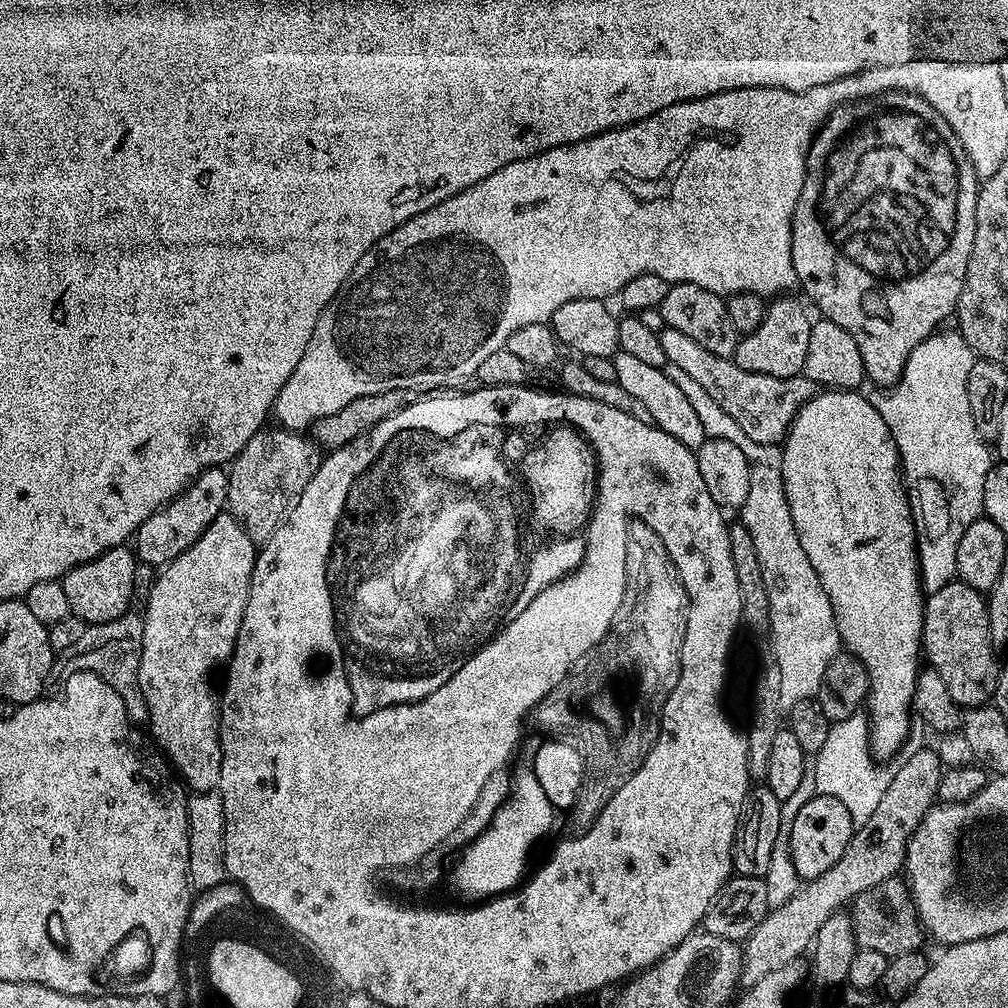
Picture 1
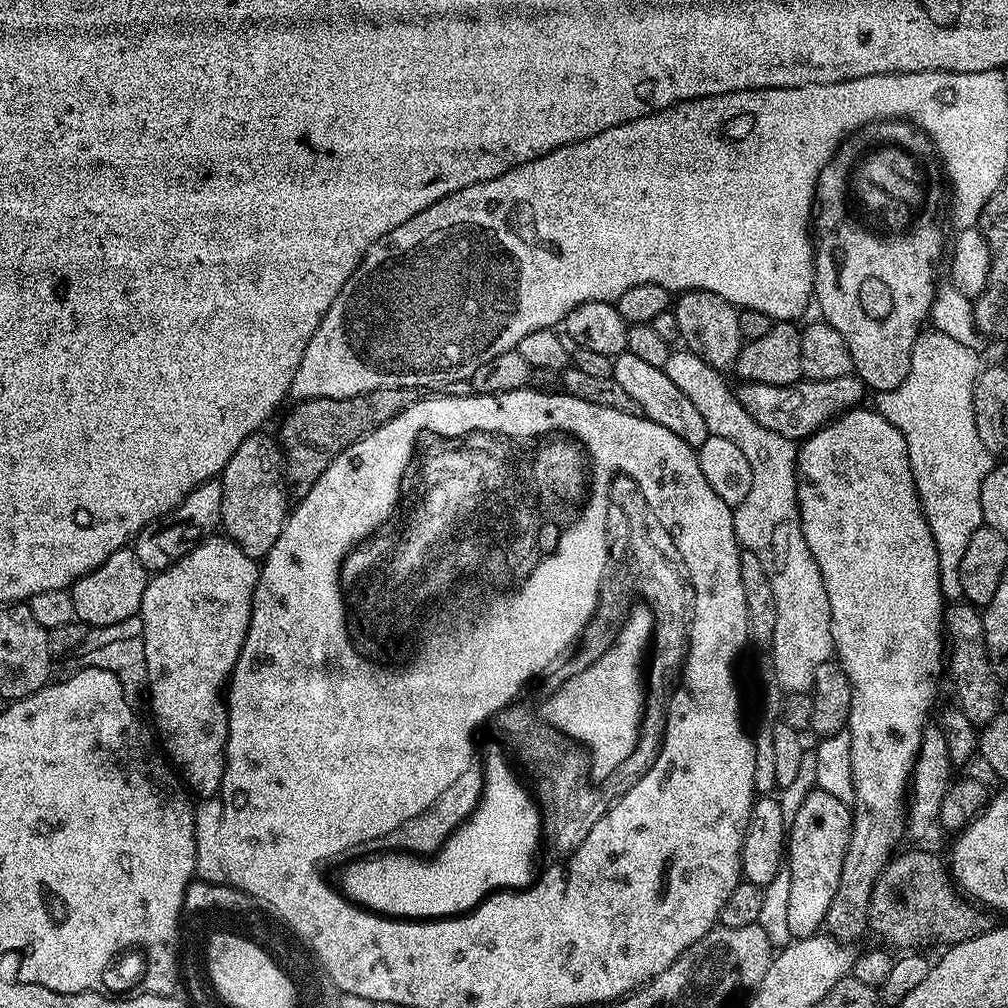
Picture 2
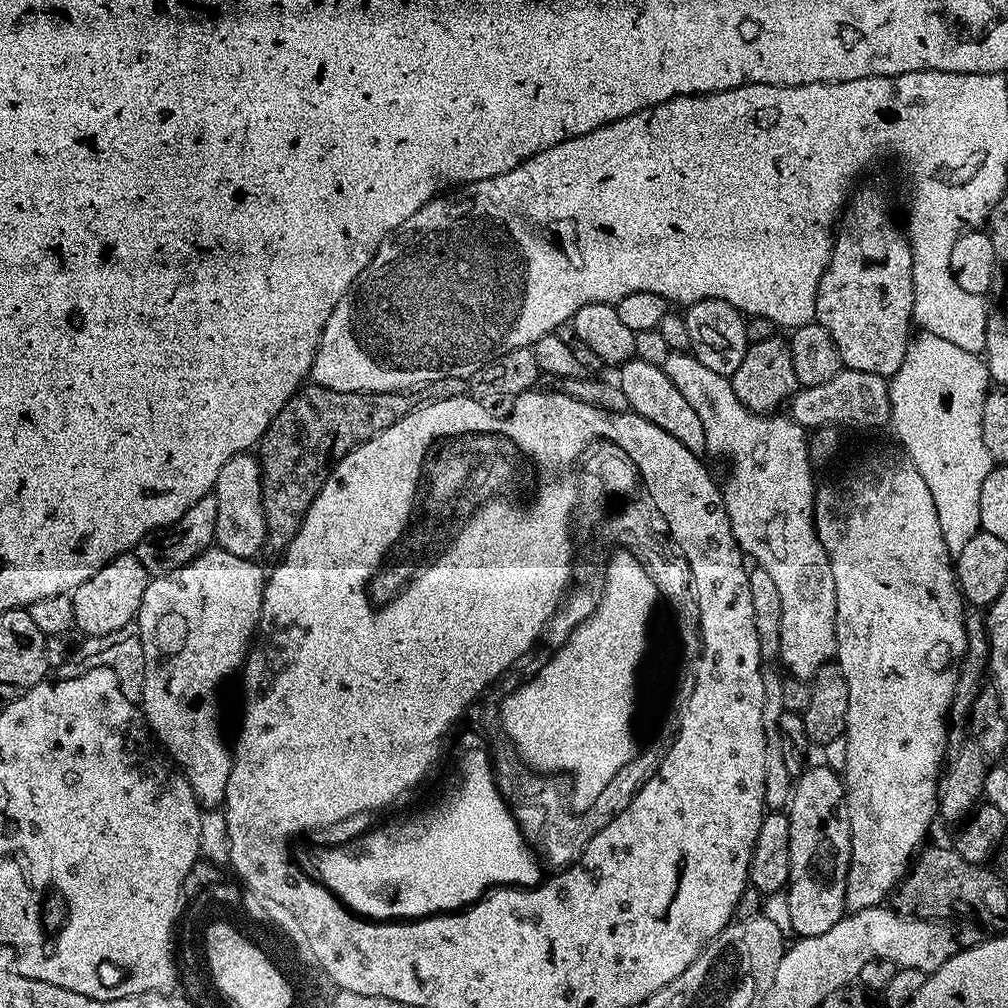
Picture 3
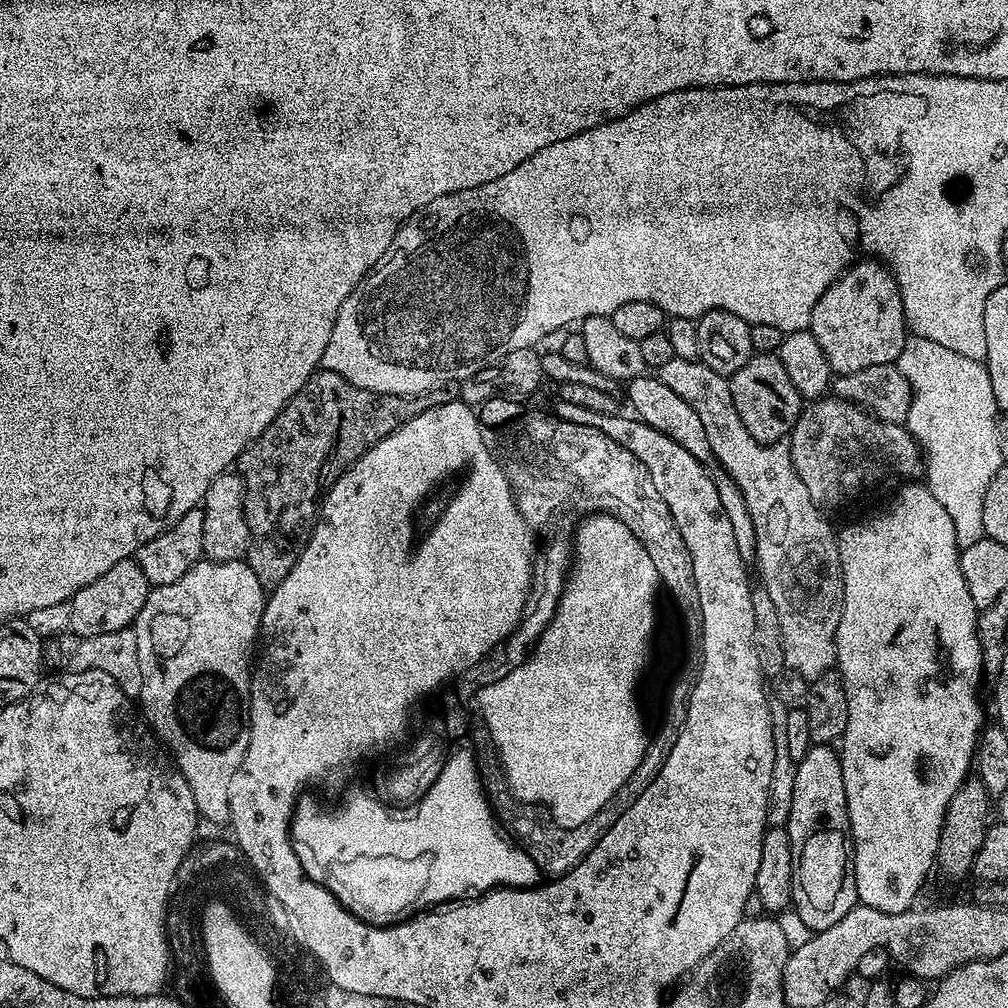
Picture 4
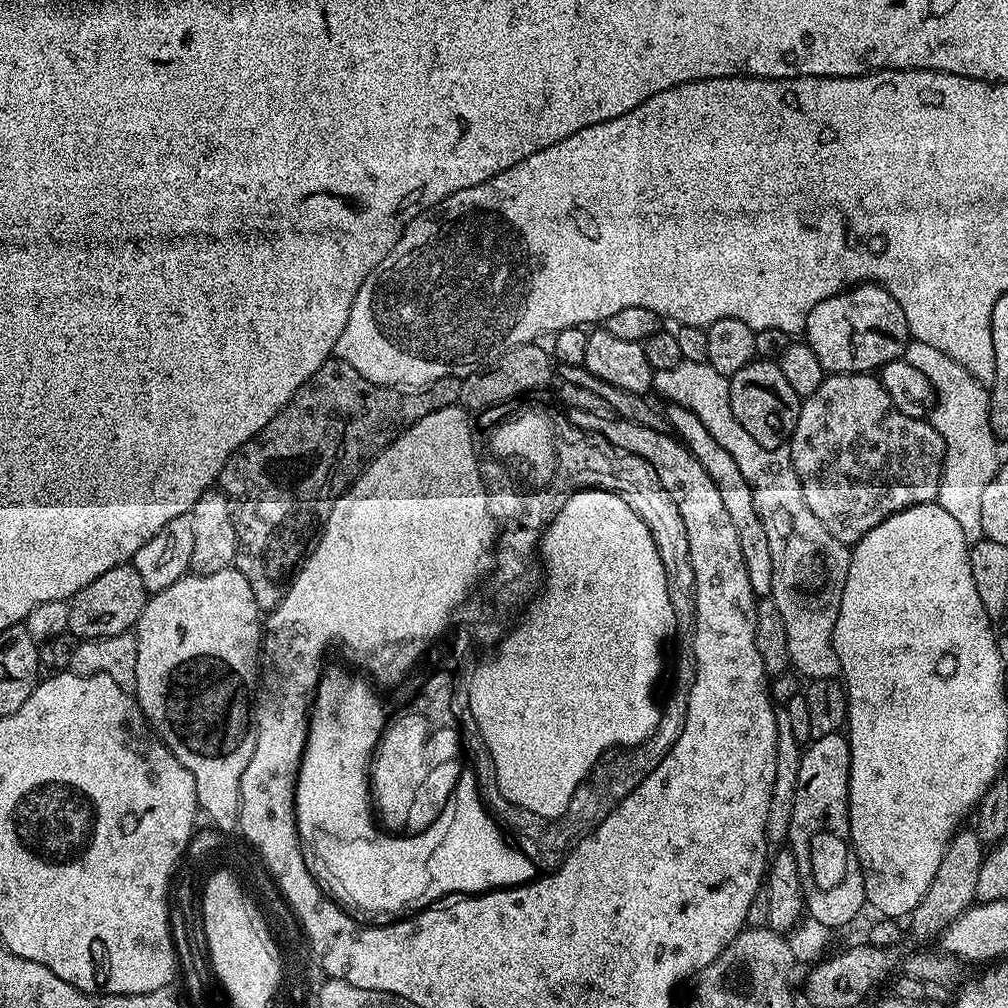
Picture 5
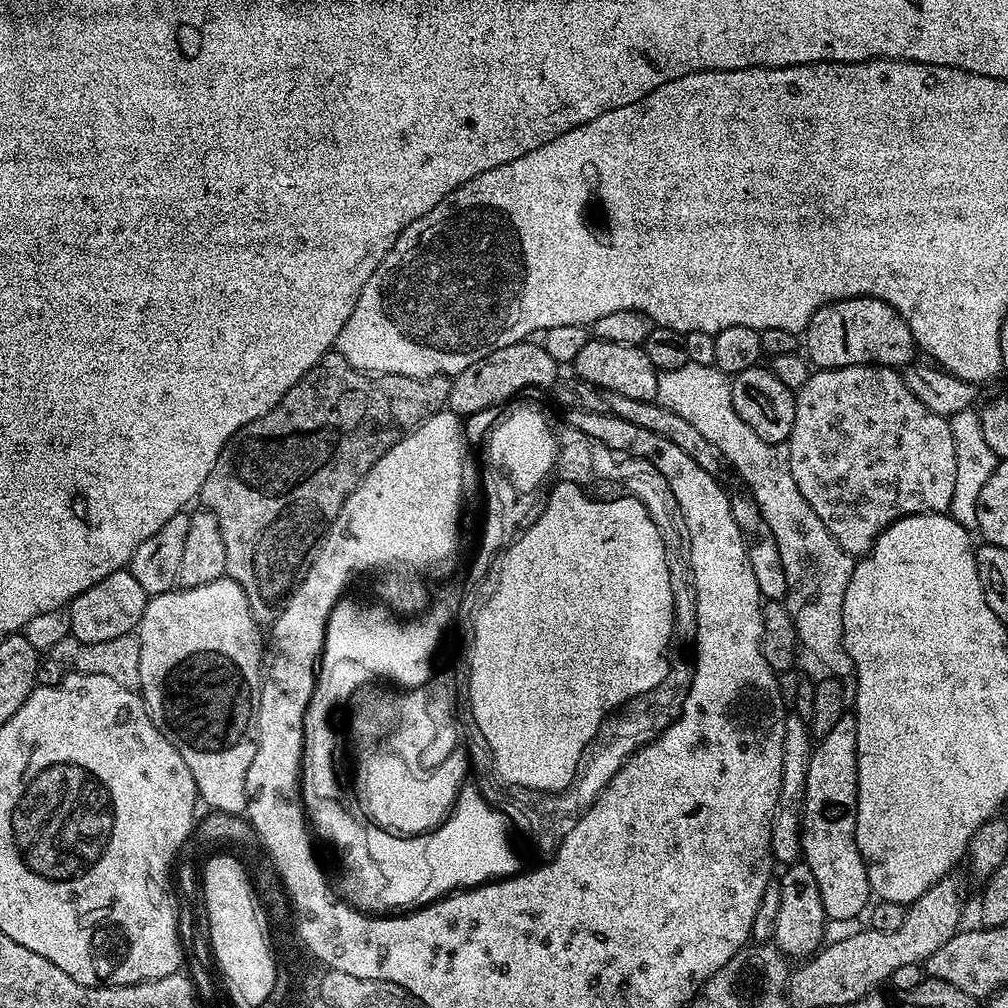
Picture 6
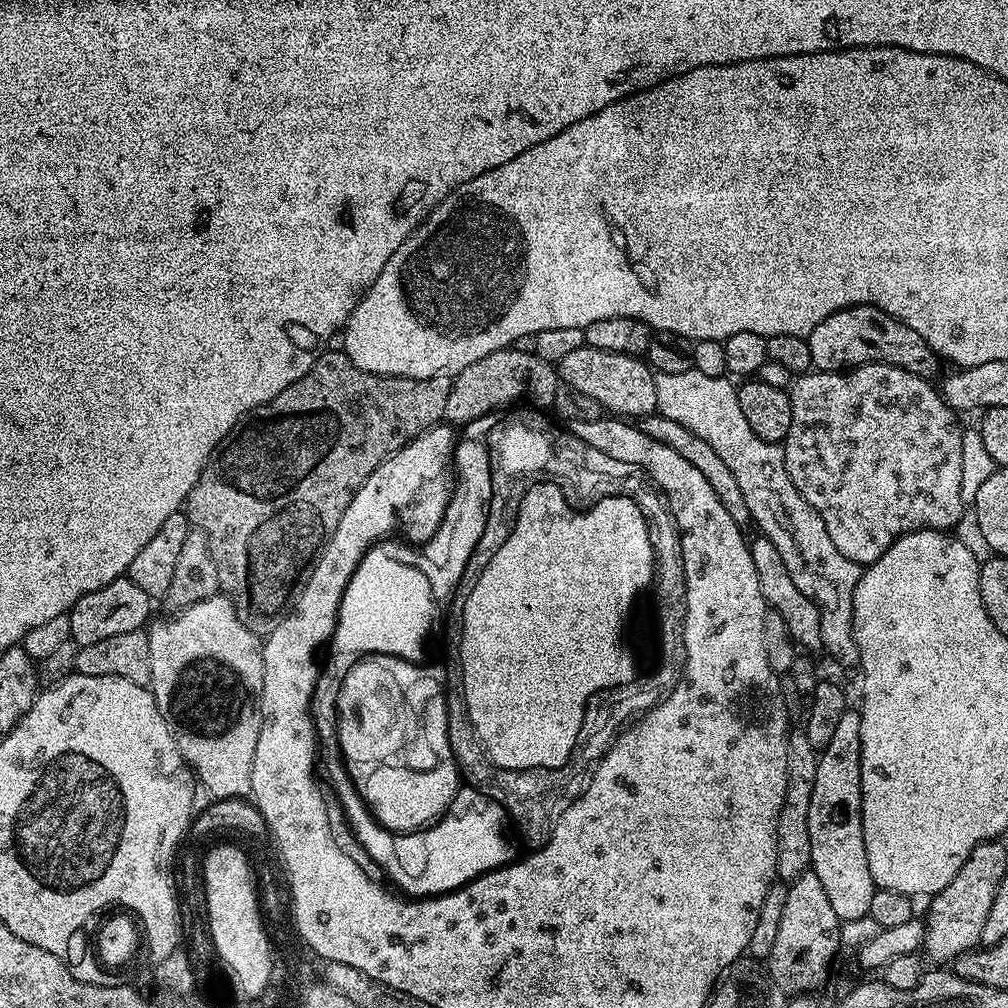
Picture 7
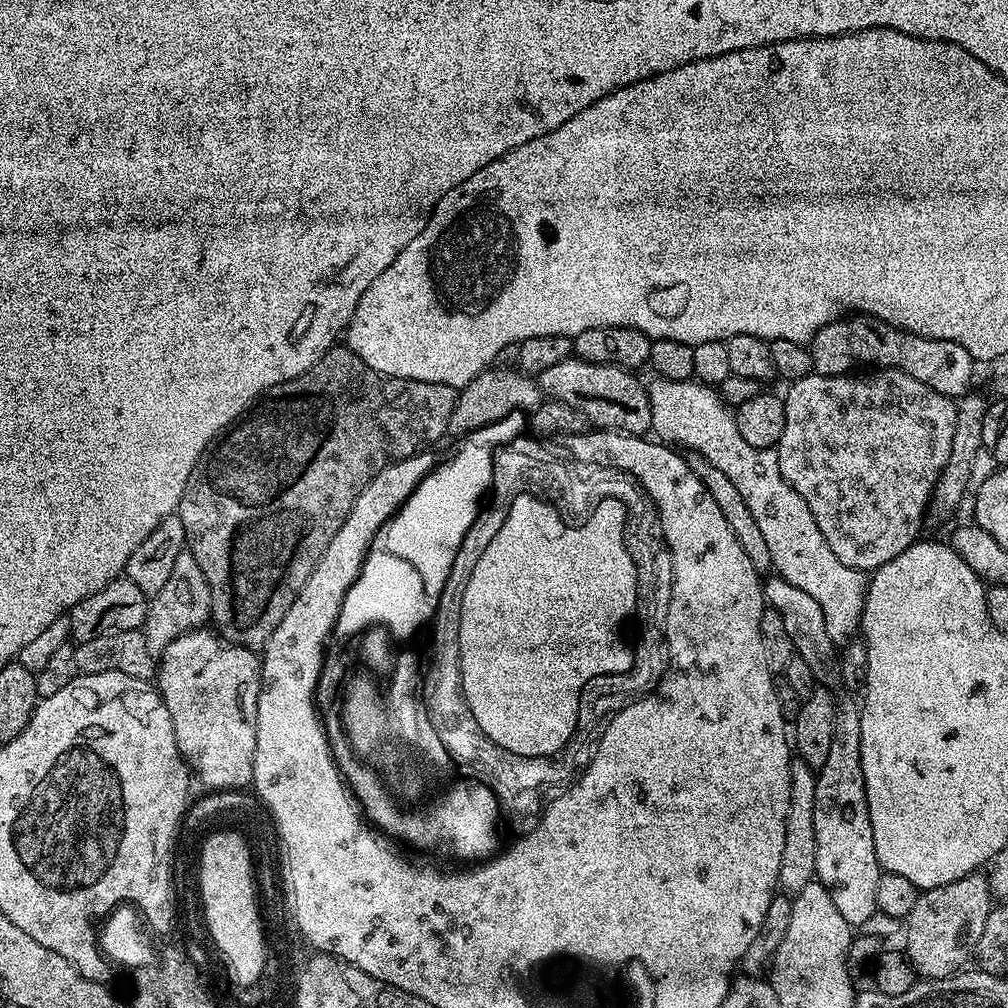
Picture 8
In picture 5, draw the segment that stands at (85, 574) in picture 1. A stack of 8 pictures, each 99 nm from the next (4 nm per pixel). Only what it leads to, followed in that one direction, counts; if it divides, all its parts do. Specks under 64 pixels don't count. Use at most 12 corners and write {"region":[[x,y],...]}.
{"region":[[132,564],[100,575],[69,601],[78,640],[133,629],[148,593]]}

